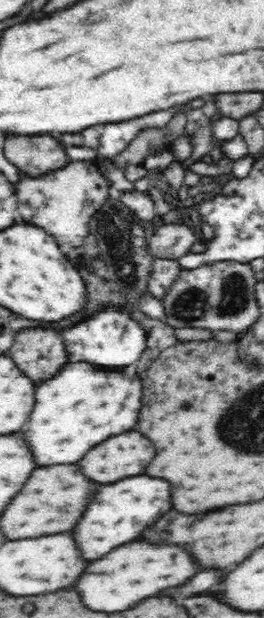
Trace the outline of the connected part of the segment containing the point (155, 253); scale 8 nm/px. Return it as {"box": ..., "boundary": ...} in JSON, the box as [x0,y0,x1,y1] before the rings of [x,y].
{"box":[146,222,196,259],"boundary":[[[180,222],[164,224],[153,236],[146,238],[146,250],[155,258],[179,259],[184,254],[190,253],[196,240],[196,233],[188,225]]]}

